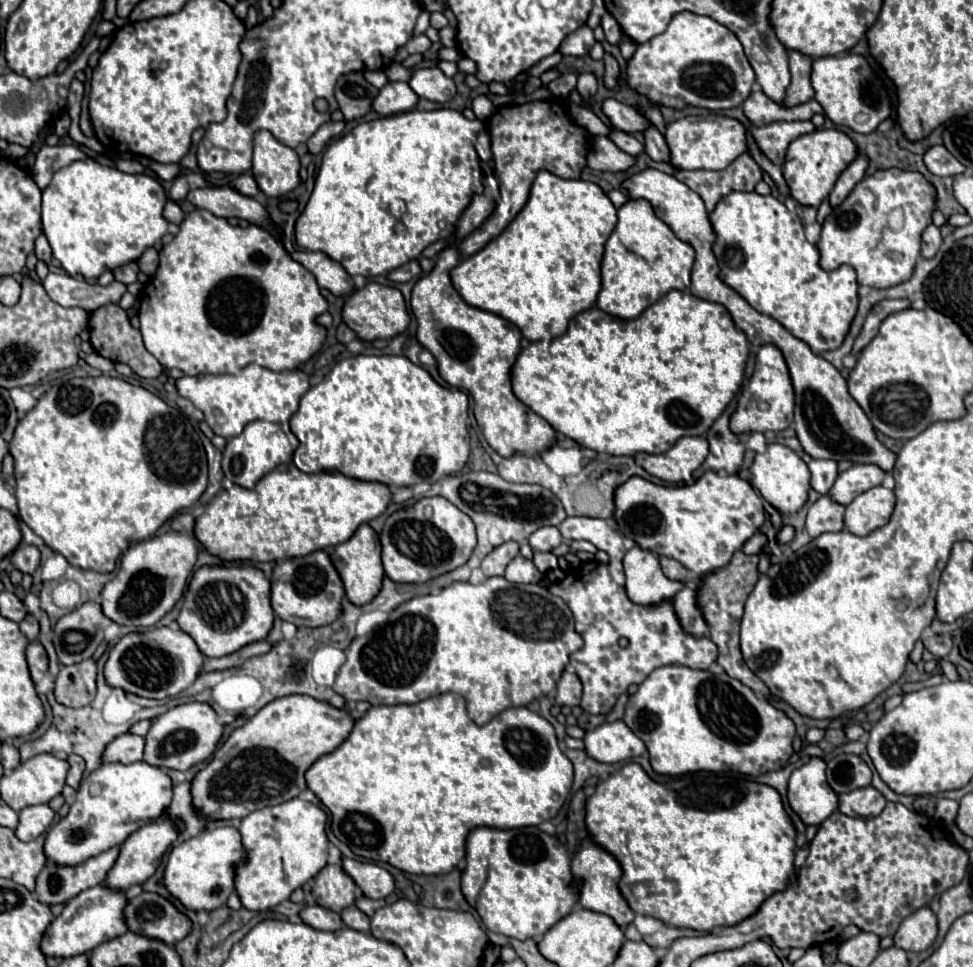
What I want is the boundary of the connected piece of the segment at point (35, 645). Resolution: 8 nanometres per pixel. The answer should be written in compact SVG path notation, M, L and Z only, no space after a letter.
M33 641L27 645L27 663L29 663L31 679L37 685L47 673L47 653L39 641Z

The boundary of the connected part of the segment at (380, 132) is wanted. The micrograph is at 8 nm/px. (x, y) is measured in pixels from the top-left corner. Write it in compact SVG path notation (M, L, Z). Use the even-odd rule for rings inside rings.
M455 109L407 111L407 113L399 113L399 115L391 115L391 117L379 117L379 119L369 121L369 123L359 123L355 129L351 129L343 137L335 139L325 149L323 159L321 159L321 167L319 167L319 175L315 179L315 189L313 189L303 213L299 215L299 219L295 223L297 245L305 251L321 251L321 253L329 255L333 261L341 263L345 267L345 271L349 271L349 275L363 275L363 277L387 275L389 271L417 259L427 245L453 235L455 223L457 223L459 215L465 211L465 207L469 205L471 197L479 195L483 191L483 173L479 167L479 157L475 153L475 141L477 141L477 133L481 129L483 129L483 123L479 119L469 121L463 117L463 113L459 113Z

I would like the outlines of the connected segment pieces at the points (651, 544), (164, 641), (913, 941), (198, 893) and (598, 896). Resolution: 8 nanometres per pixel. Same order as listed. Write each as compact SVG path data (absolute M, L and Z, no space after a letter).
M705 471L693 485L655 485L643 477L631 477L621 483L613 493L613 521L621 535L633 537L633 541L657 555L671 557L679 561L685 569L695 575L703 575L713 569L721 569L731 561L731 555L743 547L743 543L759 531L765 521L763 499L755 493L755 489L737 475L719 475L715 471Z
M155 627L125 635L107 657L103 675L109 687L119 687L125 693L133 693L145 699L167 699L187 689L199 675L203 655L195 641L181 629Z
M929 907L909 915L895 933L895 947L903 951L925 951L937 937L937 917Z
M235 827L207 829L197 837L175 845L165 865L163 883L171 897L179 899L189 911L215 911L227 903L227 897L235 891L233 887L233 865L243 859L241 835Z
M587 839L581 845L581 849L577 851L577 855L573 857L571 871L573 871L573 887L579 893L579 905L581 907L609 915L623 931L627 929L629 923L633 923L635 913L629 909L629 905L625 903L625 899L621 897L621 893L617 889L617 881L621 877L621 867L613 855L609 855L605 849L601 849L599 845L595 845L593 841Z

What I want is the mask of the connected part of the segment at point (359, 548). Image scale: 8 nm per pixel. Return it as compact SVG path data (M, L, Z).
M359 525L359 529L353 533L353 537L345 543L339 543L333 553L331 561L335 569L341 575L341 581L345 585L345 595L353 605L365 605L369 603L381 589L383 581L383 565L381 565L381 553L377 551L377 533L367 525Z

